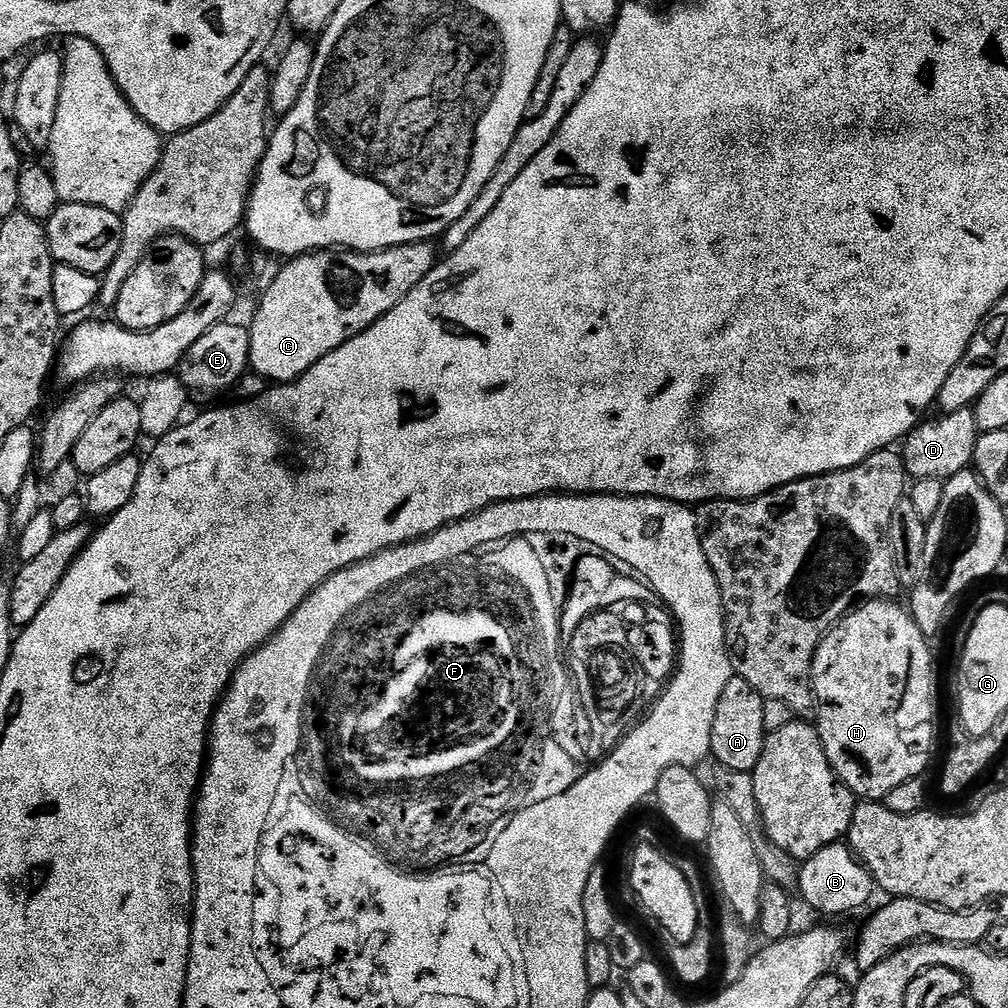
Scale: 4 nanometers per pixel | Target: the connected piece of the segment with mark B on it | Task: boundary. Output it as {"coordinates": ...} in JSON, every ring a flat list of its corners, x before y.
{"coordinates":[[845,843,824,847,805,861,798,872,797,885,807,904,830,916,846,914,862,907,876,892,875,881]]}

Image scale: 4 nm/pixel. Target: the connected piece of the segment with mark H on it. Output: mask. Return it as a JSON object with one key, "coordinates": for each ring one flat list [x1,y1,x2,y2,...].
{"coordinates":[[888,598,869,600,853,607,852,611,824,636,818,646,812,663,812,694,814,697,814,727,822,746,826,750,826,758,830,766,836,771,836,776,849,788,857,798,864,800,883,801,894,786,902,786,902,782,923,777,928,763,932,760,932,751,936,748,936,668,932,665,930,641,918,630,912,621,911,611,907,607,899,608,896,602]]}

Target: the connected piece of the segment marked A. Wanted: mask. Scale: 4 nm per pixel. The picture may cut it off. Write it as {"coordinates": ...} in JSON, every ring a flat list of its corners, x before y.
{"coordinates":[[733,675,732,680,726,682,726,690,722,690,722,698,718,698,718,706,714,710,712,751,710,753,711,759,713,761,716,759,721,764,719,766,721,769,730,772,751,773,758,766,758,758,762,758,762,750,766,739,762,715,764,702,765,699,758,694,758,690,754,690,754,686,750,686,750,682,746,682,741,676]]}

